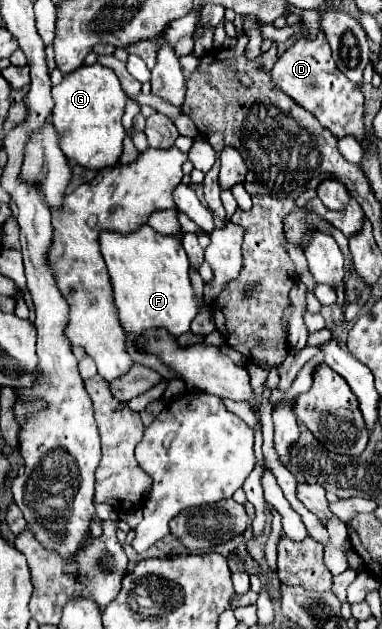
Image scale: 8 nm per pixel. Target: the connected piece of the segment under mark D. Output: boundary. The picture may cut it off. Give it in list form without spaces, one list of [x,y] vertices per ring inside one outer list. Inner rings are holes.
[[[320,32],[316,40],[308,40],[306,36],[300,36],[294,46],[290,46],[274,64],[272,72],[272,84],[274,88],[288,94],[292,100],[296,100],[302,108],[312,112],[318,122],[328,128],[336,138],[342,138],[346,134],[356,136],[362,140],[364,136],[364,96],[360,92],[360,86],[350,82],[342,72],[338,72],[336,62],[330,54],[330,44],[326,36]]]

